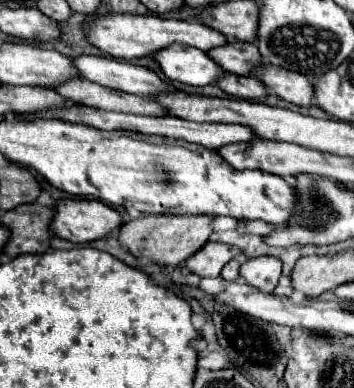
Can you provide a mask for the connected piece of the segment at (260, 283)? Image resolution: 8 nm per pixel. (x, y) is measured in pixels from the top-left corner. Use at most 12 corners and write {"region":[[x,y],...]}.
{"region":[[255,257],[241,265],[241,277],[273,293],[281,277],[277,257]]}

